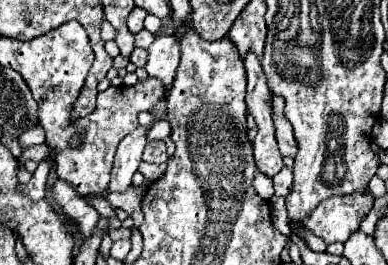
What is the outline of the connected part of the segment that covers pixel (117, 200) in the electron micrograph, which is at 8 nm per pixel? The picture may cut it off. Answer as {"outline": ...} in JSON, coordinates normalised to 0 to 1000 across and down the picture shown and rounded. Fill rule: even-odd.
{"outline":[[[338,698],[338,706],[317,728],[284,728],[276,751],[291,785],[309,785],[327,800],[330,811],[343,823],[348,853],[361,857],[371,834],[363,758],[376,717],[376,702],[351,706]]]}

